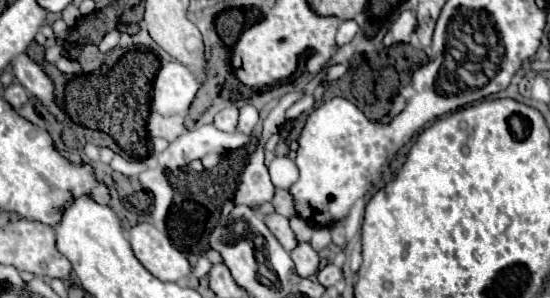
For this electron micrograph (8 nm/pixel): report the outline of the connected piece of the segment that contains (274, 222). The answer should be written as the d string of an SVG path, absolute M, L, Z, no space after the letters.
M271 214L271 216L265 216L263 220L265 220L265 224L267 224L269 230L273 232L273 236L281 242L281 246L283 246L287 252L291 252L291 250L297 248L297 242L299 242L299 240L295 238L295 232L291 230L289 220L287 220L285 216Z

